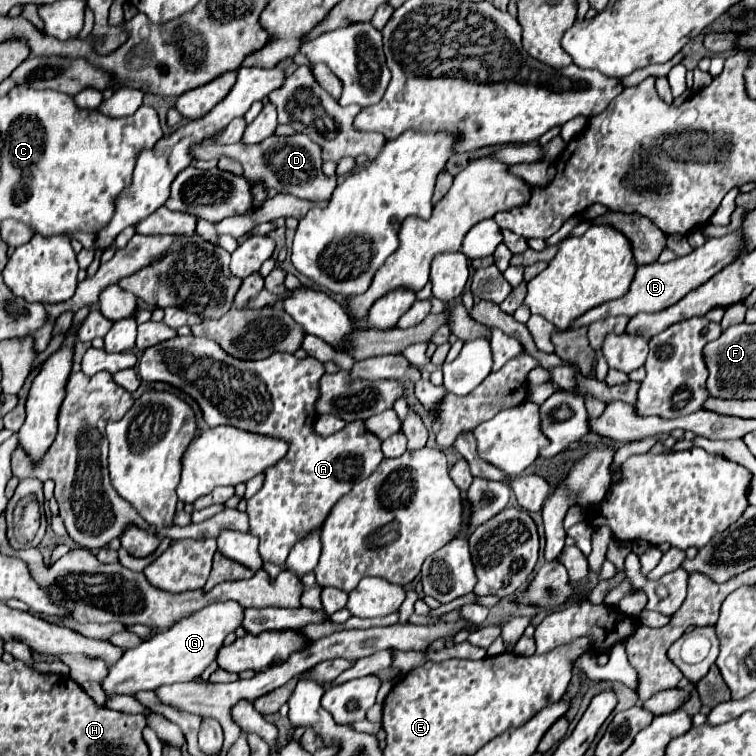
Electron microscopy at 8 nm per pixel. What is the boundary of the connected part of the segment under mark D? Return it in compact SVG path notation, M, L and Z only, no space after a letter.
M295 132L291 136L273 134L271 138L265 138L263 142L255 144L255 146L247 146L241 140L235 144L217 144L217 142L209 140L203 146L197 146L193 150L193 156L197 160L229 156L229 158L241 162L243 176L251 184L261 184L261 186L265 186L265 190L275 190L275 192L291 194L291 196L305 198L305 200L319 200L319 202L329 200L337 186L335 176L323 174L323 168L321 168L323 158L321 158L319 146L315 146L315 142L311 142L311 138L307 138L307 134L299 134L299 132Z

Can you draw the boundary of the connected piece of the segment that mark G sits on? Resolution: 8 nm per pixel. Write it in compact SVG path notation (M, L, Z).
M215 602L173 628L157 632L149 640L143 640L141 646L125 650L121 660L115 666L109 666L109 674L101 684L103 690L107 694L135 694L137 690L155 690L163 684L191 682L217 658L225 636L241 626L243 614L245 608L237 602Z

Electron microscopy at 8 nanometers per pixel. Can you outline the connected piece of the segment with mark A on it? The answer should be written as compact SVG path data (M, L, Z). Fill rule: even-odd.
M177 336L167 342L161 342L159 346L151 346L143 350L141 362L137 364L137 372L147 382L167 382L173 384L187 394L191 394L201 410L203 418L209 426L239 426L241 430L257 432L257 434L269 434L277 436L289 442L287 456L277 462L277 466L271 466L265 470L265 484L263 488L247 500L247 514L249 514L249 532L259 538L259 554L263 562L273 562L283 566L289 550L295 546L295 542L307 538L307 534L319 530L331 512L333 504L351 492L353 484L371 476L371 472L381 464L383 452L381 452L381 440L375 438L365 428L365 420L355 420L347 423L339 432L321 438L311 430L311 424L315 422L315 400L319 396L319 378L323 376L323 364L313 358L295 358L293 354L271 354L263 360L241 360L231 354L227 354L217 342L211 342L207 338L197 336Z

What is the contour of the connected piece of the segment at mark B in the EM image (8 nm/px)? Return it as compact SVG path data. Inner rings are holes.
M733 232L733 234L727 234L723 238L709 238L701 248L693 250L687 256L675 258L667 264L653 262L653 264L647 264L647 266L639 266L635 280L631 284L631 290L623 298L617 298L615 302L605 302L603 306L595 306L595 310L591 310L591 314L583 314L583 318L577 318L575 322L571 322L571 328L589 326L591 322L603 320L603 318L609 318L609 316L629 316L631 318L639 312L663 310L663 308L675 304L679 298L683 298L689 290L695 290L697 286L707 282L723 266L731 264L735 260L739 248L741 248L741 236L739 236L739 232Z

